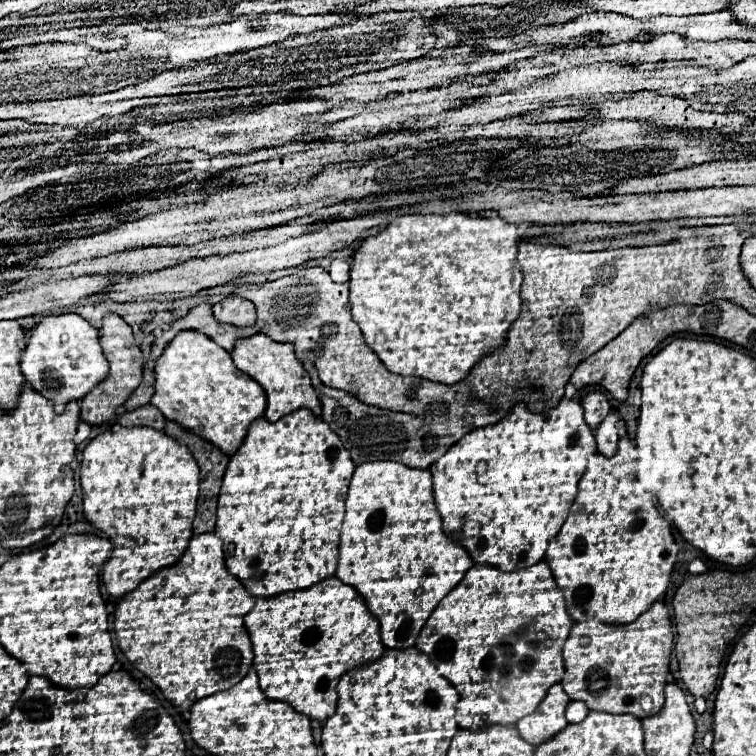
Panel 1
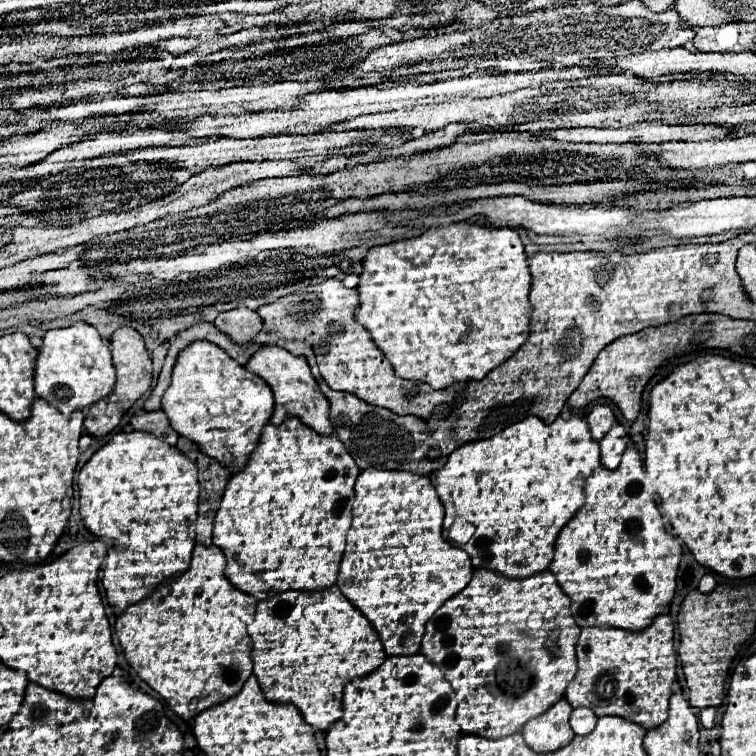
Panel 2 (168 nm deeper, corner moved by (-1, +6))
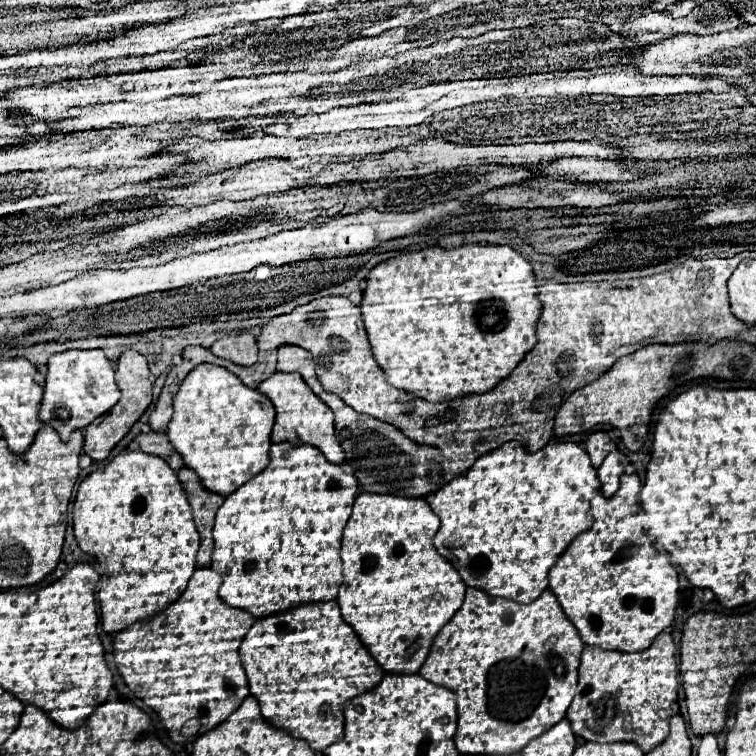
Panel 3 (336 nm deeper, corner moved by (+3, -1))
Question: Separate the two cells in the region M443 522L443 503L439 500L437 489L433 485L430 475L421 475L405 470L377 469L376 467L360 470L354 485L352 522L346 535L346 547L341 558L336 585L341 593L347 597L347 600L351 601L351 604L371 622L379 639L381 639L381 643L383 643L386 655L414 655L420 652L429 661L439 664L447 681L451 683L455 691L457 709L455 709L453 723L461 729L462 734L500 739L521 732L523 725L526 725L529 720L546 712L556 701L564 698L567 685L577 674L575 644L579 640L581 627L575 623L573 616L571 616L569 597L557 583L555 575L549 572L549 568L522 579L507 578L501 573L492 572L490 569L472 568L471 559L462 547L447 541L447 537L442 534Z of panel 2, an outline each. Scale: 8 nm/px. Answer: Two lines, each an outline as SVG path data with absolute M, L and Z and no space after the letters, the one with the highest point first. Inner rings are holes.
M376 467L360 470L354 485L352 522L336 585L371 622L388 656L420 652L427 621L447 599L457 595L471 581L474 572L471 559L462 547L447 541L442 534L443 522L443 503L430 475Z
M474 568L473 576L468 585L459 591L457 595L447 599L425 624L420 653L427 657L429 661L439 664L444 671L447 681L453 686L455 699L457 699L457 709L455 709L455 721L453 723L461 729L462 734L500 739L501 737L521 732L523 725L526 725L529 720L546 712L556 701L564 698L567 685L577 674L578 665L575 644L579 640L580 633L581 627L575 623L573 616L571 616L569 597L557 583L555 575L549 572L549 568L522 579L507 578L501 575L501 573L492 572L490 569Z

